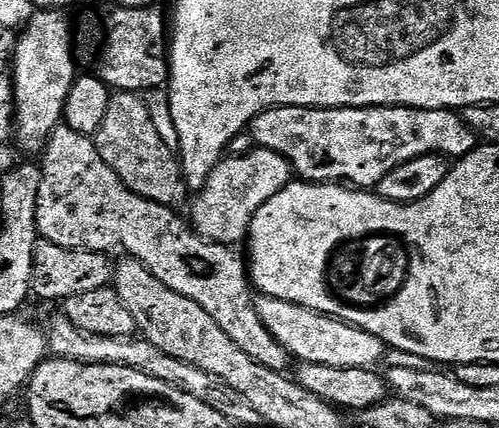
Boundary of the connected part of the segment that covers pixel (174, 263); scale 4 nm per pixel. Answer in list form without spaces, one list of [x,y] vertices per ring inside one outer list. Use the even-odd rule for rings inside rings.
[[[58,126],[49,135],[49,143],[40,157],[41,181],[39,182],[39,198],[37,199],[37,235],[40,239],[64,248],[81,248],[85,252],[125,252],[126,257],[143,262],[163,286],[175,290],[175,294],[183,294],[183,298],[191,298],[191,302],[199,302],[215,322],[223,329],[223,334],[239,346],[248,357],[255,362],[276,372],[288,371],[291,365],[289,352],[263,326],[263,318],[259,318],[255,303],[255,292],[251,287],[251,273],[247,260],[241,256],[236,247],[219,245],[197,235],[186,221],[181,221],[173,213],[174,209],[167,204],[151,202],[139,194],[135,194],[121,181],[119,174],[99,158],[96,143],[90,137],[79,134],[67,126]]]

